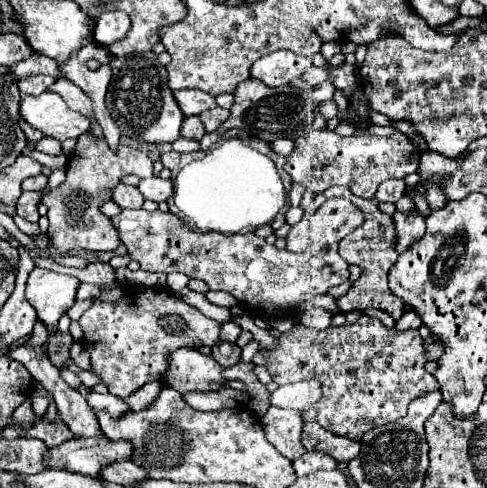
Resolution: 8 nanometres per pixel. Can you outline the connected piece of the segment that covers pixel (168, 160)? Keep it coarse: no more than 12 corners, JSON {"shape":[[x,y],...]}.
{"shape":[[169,151],[161,155],[163,167],[173,177],[199,153]]}

